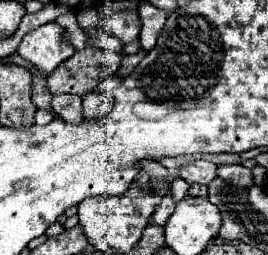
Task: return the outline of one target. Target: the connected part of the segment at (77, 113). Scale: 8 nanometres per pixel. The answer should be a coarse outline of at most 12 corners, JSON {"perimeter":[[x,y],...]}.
{"perimeter":[[55,94],[53,112],[67,122],[81,122],[81,96]]}

